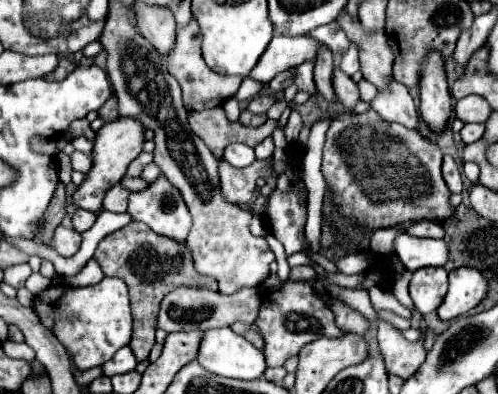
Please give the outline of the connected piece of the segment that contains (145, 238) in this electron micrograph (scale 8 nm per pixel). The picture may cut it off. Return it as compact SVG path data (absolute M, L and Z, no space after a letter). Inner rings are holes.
M131 221L127 227L103 237L93 257L99 261L105 275L121 277L129 287L133 313L133 337L129 347L133 349L137 361L147 359L151 347L155 345L159 303L171 289L179 285L199 285L199 283L217 285L213 279L203 277L195 271L187 245L175 243L163 235L155 235L149 227L145 227L145 223Z

